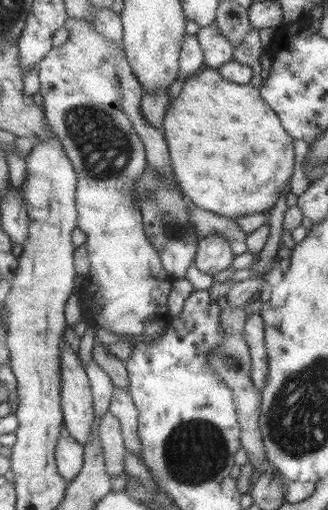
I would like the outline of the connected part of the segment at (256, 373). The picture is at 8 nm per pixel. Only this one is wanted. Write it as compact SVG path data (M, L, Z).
M259 313L246 317L242 338L247 344L251 358L251 381L261 393L267 377L266 349L264 346L264 323Z

